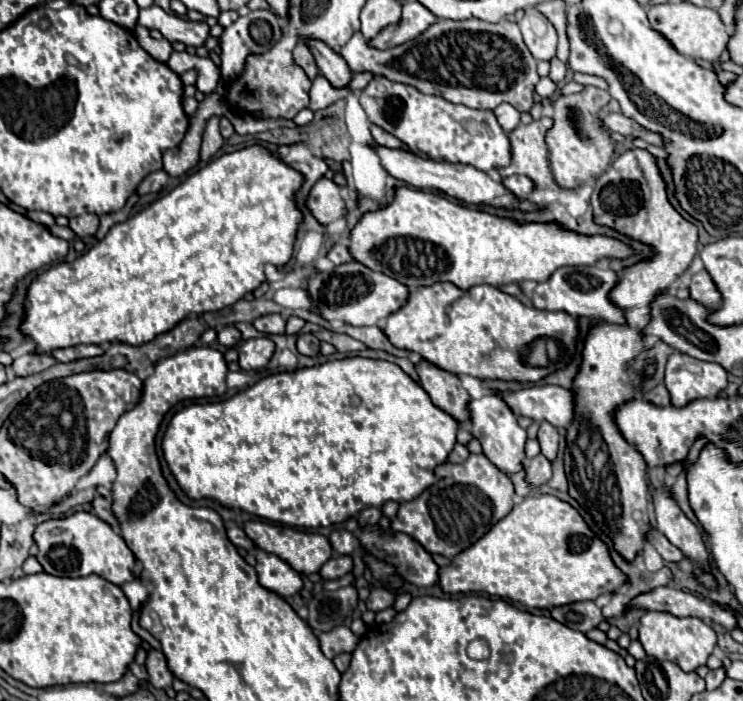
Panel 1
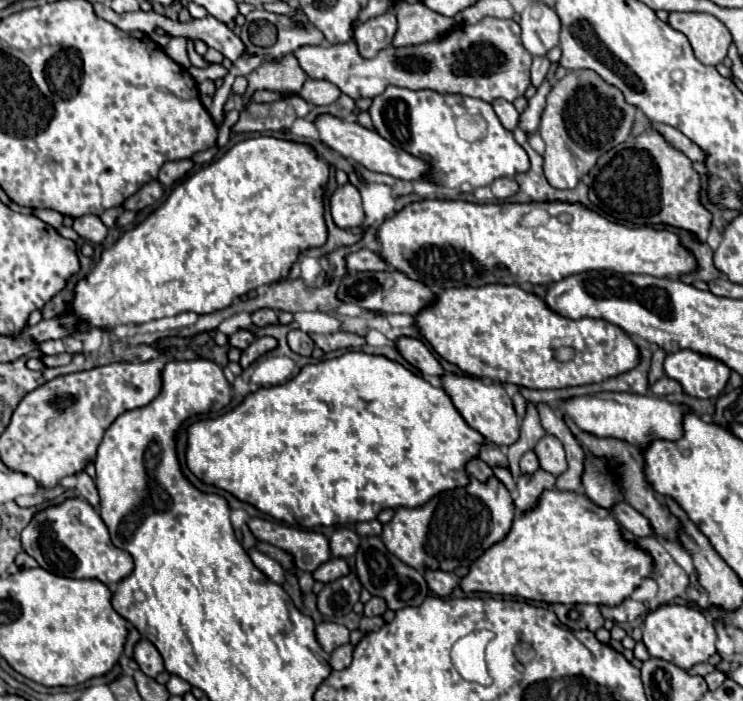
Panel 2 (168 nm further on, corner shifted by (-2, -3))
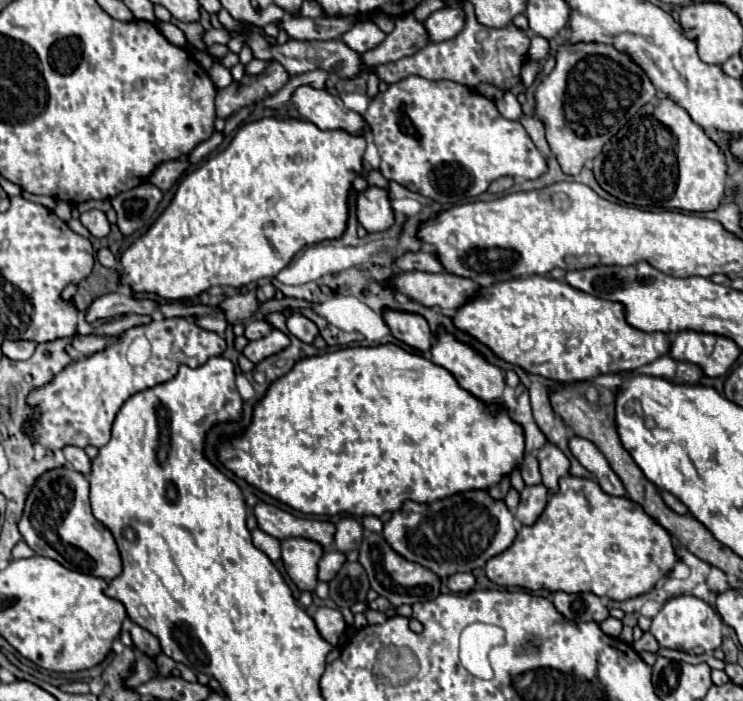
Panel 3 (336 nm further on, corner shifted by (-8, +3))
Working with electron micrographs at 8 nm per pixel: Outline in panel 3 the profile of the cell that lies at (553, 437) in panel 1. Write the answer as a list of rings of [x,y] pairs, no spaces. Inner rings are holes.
[[[546,444],[540,448],[536,458],[542,472],[542,484],[546,486],[548,494],[558,492],[558,480],[564,474],[568,474],[568,468],[570,468],[568,458],[556,446],[546,446]]]

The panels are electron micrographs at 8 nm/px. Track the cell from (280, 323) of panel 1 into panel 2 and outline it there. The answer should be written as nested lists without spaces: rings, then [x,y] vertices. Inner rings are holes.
[[[264,308],[264,310],[256,310],[254,314],[252,314],[252,324],[254,326],[270,326],[270,324],[278,324],[278,314],[274,312],[274,310],[268,310],[268,308]]]

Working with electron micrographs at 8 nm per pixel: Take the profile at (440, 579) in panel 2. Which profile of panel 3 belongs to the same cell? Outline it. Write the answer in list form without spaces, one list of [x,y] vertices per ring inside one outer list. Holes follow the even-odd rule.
[[[454,574],[446,580],[446,586],[452,592],[470,592],[476,584],[476,578],[472,574]]]

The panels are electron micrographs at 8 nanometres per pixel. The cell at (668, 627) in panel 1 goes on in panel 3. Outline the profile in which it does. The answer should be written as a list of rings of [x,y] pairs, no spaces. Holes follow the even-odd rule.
[[[682,594],[676,598],[670,598],[664,608],[652,618],[652,628],[650,632],[658,640],[660,646],[664,648],[674,648],[674,650],[684,650],[688,654],[710,654],[712,650],[720,648],[722,644],[722,618],[718,612],[714,612],[704,600]]]

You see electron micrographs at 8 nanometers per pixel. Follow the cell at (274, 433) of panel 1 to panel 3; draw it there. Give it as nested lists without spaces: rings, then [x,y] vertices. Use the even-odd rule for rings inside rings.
[[[380,344],[372,348],[346,348],[346,350],[336,350],[312,358],[304,358],[296,362],[296,366],[284,374],[282,378],[274,380],[272,386],[268,388],[266,396],[256,404],[254,408],[254,418],[244,436],[234,438],[218,448],[220,460],[228,470],[232,470],[236,476],[244,478],[252,486],[260,488],[262,492],[270,494],[272,498],[288,504],[290,508],[304,512],[304,514],[316,514],[316,516],[334,516],[340,512],[352,514],[352,516],[380,516],[382,512],[394,512],[400,510],[404,500],[414,500],[414,502],[434,502],[442,500],[460,492],[468,490],[488,490],[494,484],[502,482],[502,478],[510,476],[512,470],[520,468],[520,458],[524,456],[524,430],[518,422],[514,422],[508,414],[506,408],[498,404],[486,404],[480,398],[472,396],[460,384],[456,378],[442,366],[434,364],[432,360],[424,358],[422,354],[416,352],[406,352],[404,348],[396,344]]]

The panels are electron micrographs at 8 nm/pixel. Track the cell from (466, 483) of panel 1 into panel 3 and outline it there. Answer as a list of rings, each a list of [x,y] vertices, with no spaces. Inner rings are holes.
[[[470,490],[470,492],[462,492],[444,500],[436,500],[432,504],[418,504],[418,502],[404,502],[404,506],[400,510],[396,510],[392,514],[392,518],[384,524],[382,536],[386,538],[386,542],[392,546],[394,552],[398,552],[400,556],[404,556],[410,562],[416,562],[428,570],[432,570],[442,582],[456,574],[456,572],[472,572],[476,568],[484,568],[484,564],[504,552],[516,538],[516,526],[514,526],[514,516],[512,512],[506,508],[506,504],[500,500],[492,500],[488,496],[488,492],[484,490]]]

